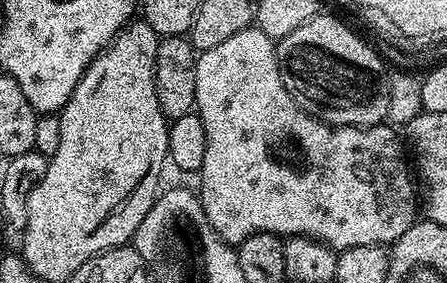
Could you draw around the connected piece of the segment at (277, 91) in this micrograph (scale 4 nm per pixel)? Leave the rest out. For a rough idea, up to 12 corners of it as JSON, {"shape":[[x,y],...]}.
{"shape":[[257,28],[198,54],[201,217],[341,252],[414,225],[390,124],[329,126]]}

